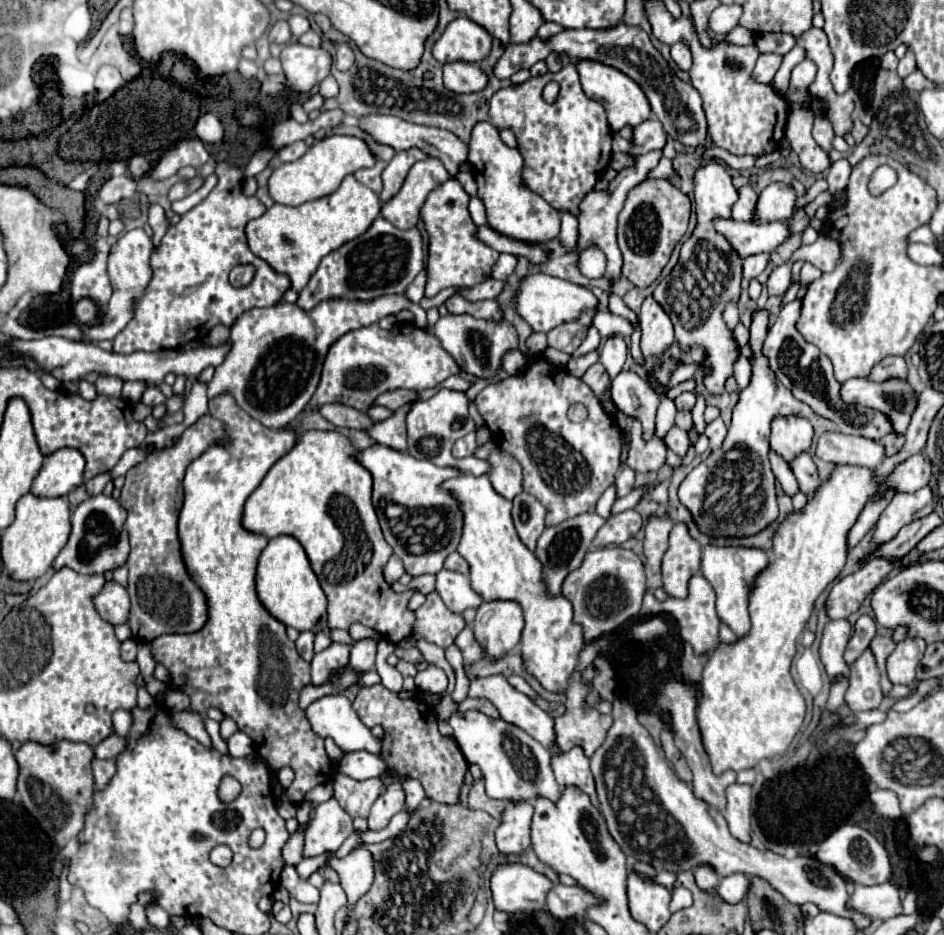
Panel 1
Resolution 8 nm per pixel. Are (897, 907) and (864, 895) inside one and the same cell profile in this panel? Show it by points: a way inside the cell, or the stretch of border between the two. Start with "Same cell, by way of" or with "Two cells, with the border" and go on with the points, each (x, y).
Same cell, by way of (880, 907)

